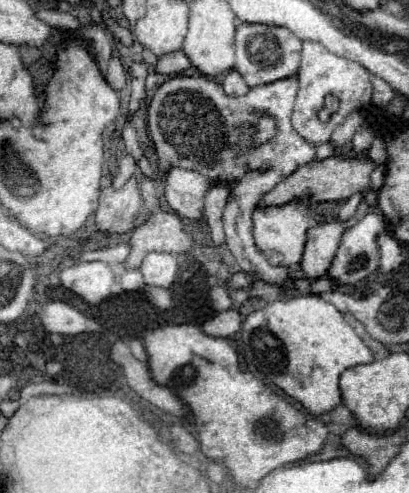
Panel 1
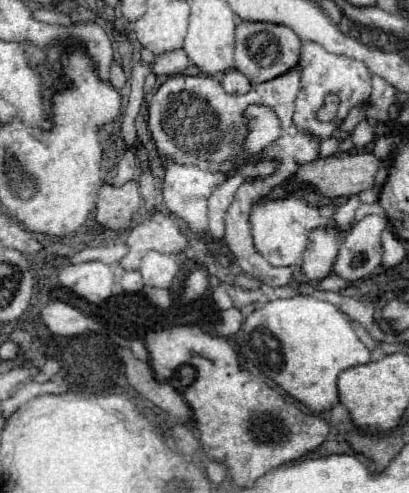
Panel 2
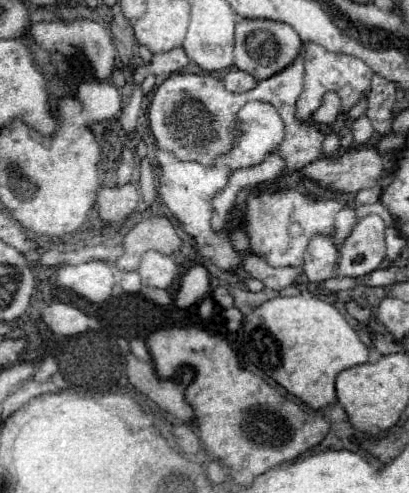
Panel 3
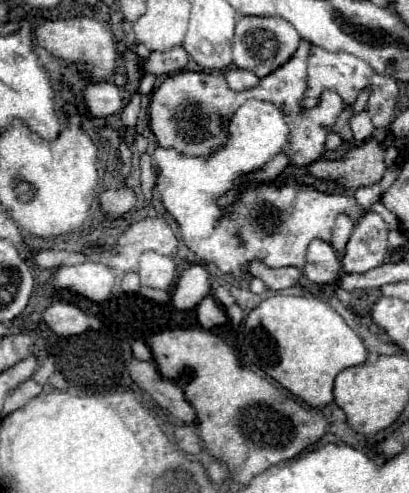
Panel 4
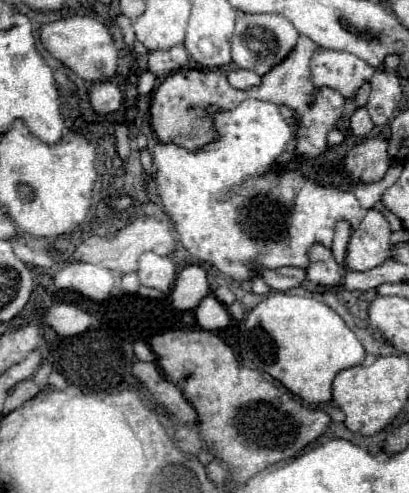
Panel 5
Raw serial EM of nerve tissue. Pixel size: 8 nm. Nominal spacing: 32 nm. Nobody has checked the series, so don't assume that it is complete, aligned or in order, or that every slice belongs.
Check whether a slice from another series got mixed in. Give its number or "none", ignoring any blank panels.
none

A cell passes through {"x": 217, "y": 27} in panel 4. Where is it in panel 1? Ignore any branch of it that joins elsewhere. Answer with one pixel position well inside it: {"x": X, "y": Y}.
{"x": 210, "y": 46}

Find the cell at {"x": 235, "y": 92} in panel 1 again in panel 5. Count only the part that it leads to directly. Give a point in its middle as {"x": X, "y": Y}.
{"x": 242, "y": 80}

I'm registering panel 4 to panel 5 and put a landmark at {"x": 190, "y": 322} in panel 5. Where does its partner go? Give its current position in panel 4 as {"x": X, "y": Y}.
{"x": 190, "y": 322}

